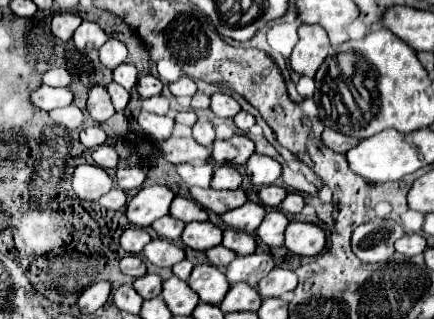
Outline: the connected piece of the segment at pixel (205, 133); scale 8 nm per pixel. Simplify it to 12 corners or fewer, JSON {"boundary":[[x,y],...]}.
{"boundary":[[197,120],[193,138],[209,148],[215,140],[211,122]]}

